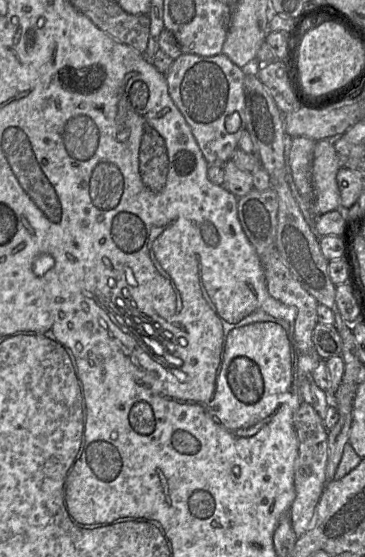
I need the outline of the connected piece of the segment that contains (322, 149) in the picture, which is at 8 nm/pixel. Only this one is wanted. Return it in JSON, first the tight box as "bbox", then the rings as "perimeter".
{"bbox":[311,139,341,217],"perimeter":[[[332,139],[316,141],[312,161],[312,185],[314,201],[311,212],[315,217],[336,210],[340,206],[340,194],[336,175],[341,168],[340,156]]]}

